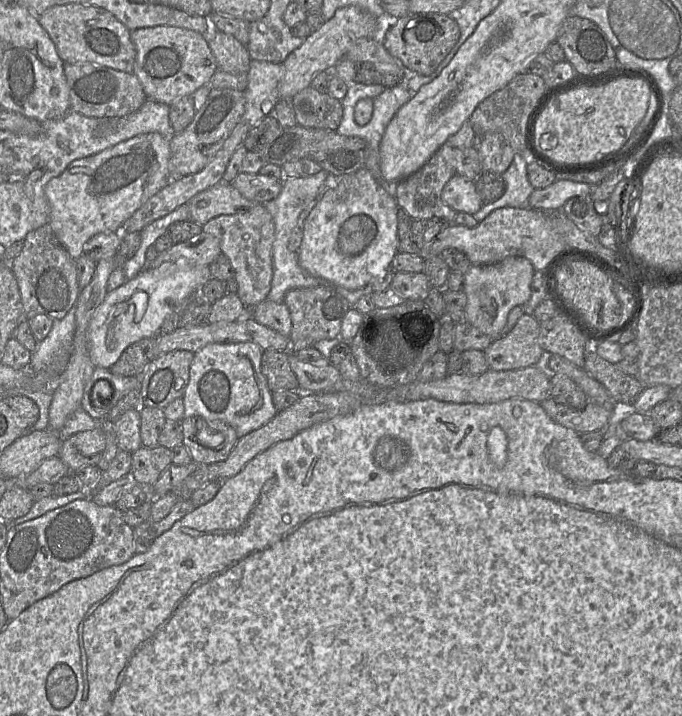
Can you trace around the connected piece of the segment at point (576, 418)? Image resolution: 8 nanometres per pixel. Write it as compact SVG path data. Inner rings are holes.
M550 397L539 404L553 421L578 434L603 430L611 422L612 411L597 404L588 403L583 409L574 409Z

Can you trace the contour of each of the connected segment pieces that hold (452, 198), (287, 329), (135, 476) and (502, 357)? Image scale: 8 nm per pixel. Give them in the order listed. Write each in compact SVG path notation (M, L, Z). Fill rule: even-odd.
M455 174L442 190L442 201L456 212L477 213L483 202L476 191L475 182Z
M265 299L252 308L252 318L281 335L290 337L292 321L287 305Z
M158 445L154 448L140 446L132 453L130 476L134 483L150 488L161 473L172 464L172 450Z
M523 314L512 330L495 339L483 352L490 370L503 371L541 365L546 354L538 342L540 322Z

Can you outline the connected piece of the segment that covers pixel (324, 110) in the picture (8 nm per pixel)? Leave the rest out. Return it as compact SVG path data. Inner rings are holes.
M309 86L297 93L291 99L291 103L299 126L336 131L342 121L342 102L333 98L328 92L321 93Z

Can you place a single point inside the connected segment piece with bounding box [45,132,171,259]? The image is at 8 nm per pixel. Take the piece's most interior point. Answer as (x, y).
(98, 193)

